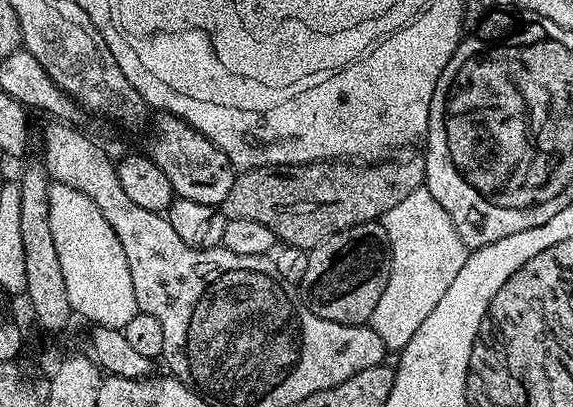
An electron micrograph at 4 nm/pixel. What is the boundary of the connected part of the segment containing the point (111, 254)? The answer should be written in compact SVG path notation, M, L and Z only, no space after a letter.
M56 184L49 188L49 223L51 236L55 236L55 252L59 252L59 265L63 267L63 280L67 280L67 300L71 300L74 315L83 317L93 326L106 326L116 330L124 330L131 316L138 314L135 288L131 284L131 268L127 264L127 256L121 253L119 236L111 232L111 224L103 220L103 212L95 208L83 192L75 192L75 188L67 188Z

